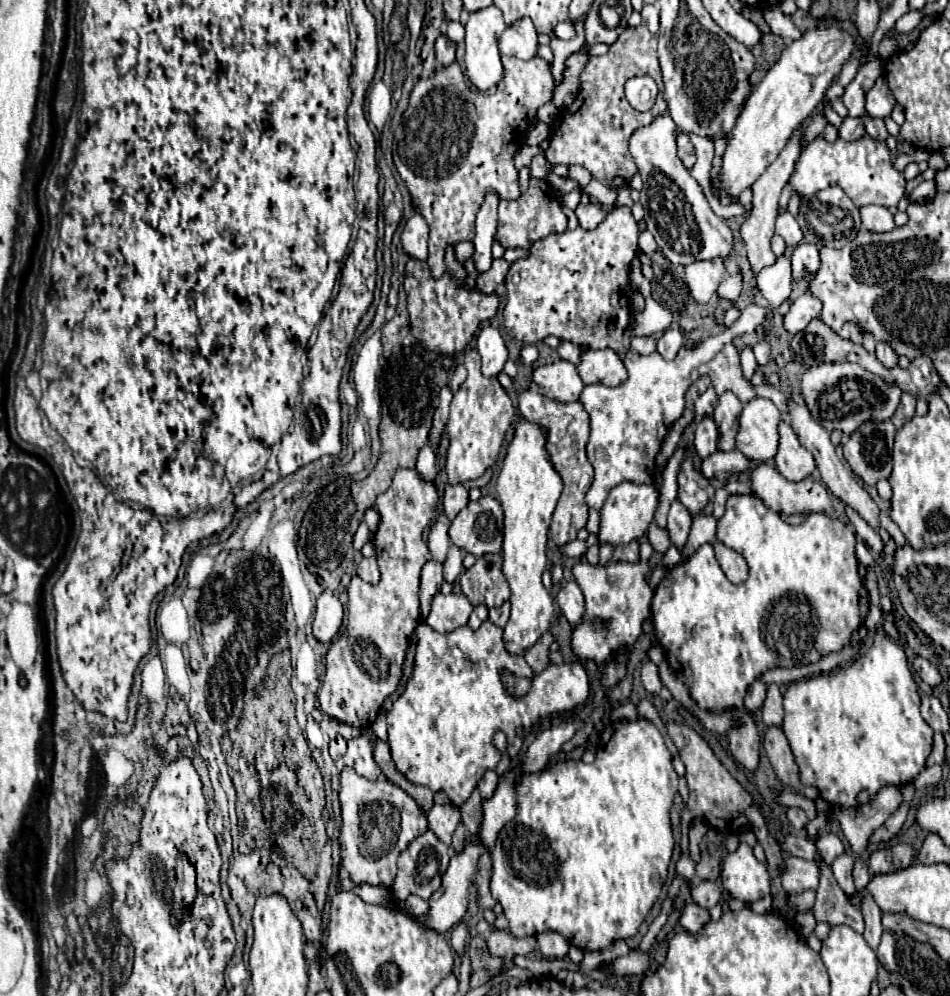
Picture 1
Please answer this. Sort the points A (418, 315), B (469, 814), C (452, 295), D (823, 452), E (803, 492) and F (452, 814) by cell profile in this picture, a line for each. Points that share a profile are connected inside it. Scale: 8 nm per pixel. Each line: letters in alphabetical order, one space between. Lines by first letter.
A C
B
D
E
F

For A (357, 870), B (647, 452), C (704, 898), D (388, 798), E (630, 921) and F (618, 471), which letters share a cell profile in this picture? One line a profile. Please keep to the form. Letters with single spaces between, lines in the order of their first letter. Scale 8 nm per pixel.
A D
B F
C
E

